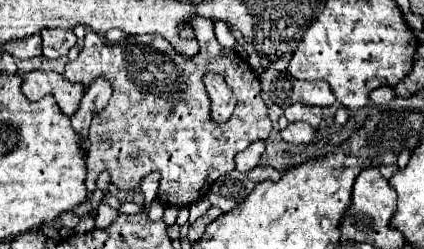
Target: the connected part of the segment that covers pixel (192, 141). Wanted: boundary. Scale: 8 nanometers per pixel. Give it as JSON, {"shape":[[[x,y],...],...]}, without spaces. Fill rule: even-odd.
{"shape":[[[196,18],[190,26],[200,42],[200,52],[194,56],[176,52],[174,46],[158,34],[144,34],[124,38],[134,42],[126,56],[130,54],[134,58],[142,58],[132,62],[124,60],[124,50],[116,48],[120,42],[108,42],[102,34],[86,32],[80,56],[66,64],[66,80],[88,86],[90,80],[104,76],[114,88],[108,106],[94,116],[90,126],[85,181],[89,196],[95,191],[95,182],[102,170],[110,172],[110,182],[122,192],[140,190],[142,178],[148,176],[148,172],[158,170],[162,180],[156,198],[164,206],[184,208],[208,194],[208,188],[216,182],[216,178],[234,170],[234,156],[240,150],[258,138],[270,136],[272,120],[268,118],[268,106],[260,96],[256,72],[244,58],[238,56],[238,52],[222,48],[216,42],[214,22],[208,18]],[[208,72],[220,74],[238,100],[234,114],[224,124],[210,118],[210,100],[204,86],[204,76]],[[144,142],[146,146],[150,142],[150,150],[144,148]]]}

